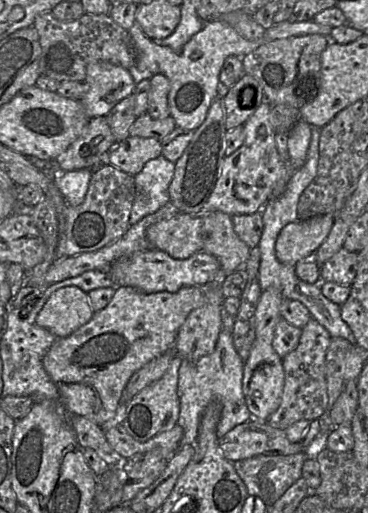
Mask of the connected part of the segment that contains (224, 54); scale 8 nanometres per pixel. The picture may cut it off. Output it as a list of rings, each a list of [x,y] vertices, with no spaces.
[[[216,19],[207,21],[203,28],[196,33],[183,47],[181,52],[175,52],[167,46],[155,43],[148,38],[137,23],[128,30],[135,51],[135,66],[141,71],[164,74],[170,81],[168,95],[170,116],[181,128],[194,131],[205,120],[207,112],[218,96],[220,96],[219,74],[224,61],[229,56],[243,57],[266,42],[276,39],[322,34],[329,37],[333,27],[321,25],[314,20],[273,24],[260,39],[247,40],[227,22]]]

